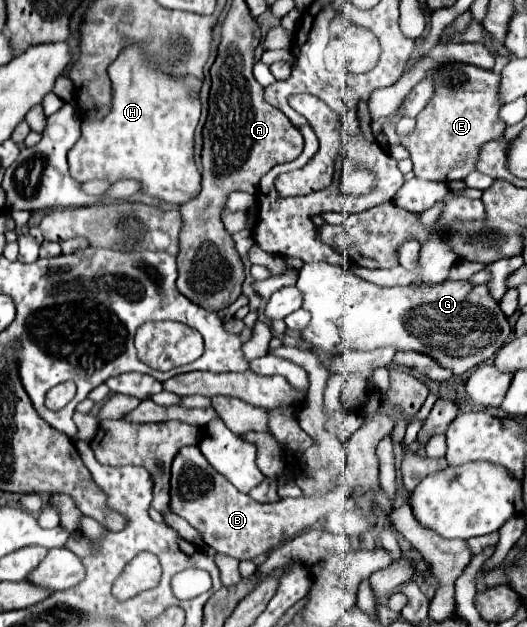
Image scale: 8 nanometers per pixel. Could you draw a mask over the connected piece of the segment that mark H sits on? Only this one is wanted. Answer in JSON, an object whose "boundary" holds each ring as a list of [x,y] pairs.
{"boundary":[[[128,46],[124,52],[112,62],[108,68],[114,98],[112,98],[112,110],[104,120],[96,122],[82,122],[82,136],[74,144],[74,148],[68,152],[68,166],[70,176],[76,182],[86,180],[108,180],[116,182],[122,178],[138,180],[142,186],[146,186],[146,194],[166,202],[182,206],[198,196],[200,190],[200,172],[194,162],[194,128],[200,118],[200,102],[198,102],[198,90],[200,82],[196,78],[184,78],[176,80],[166,76],[164,72],[158,72],[144,56],[144,50],[138,46]]]}

